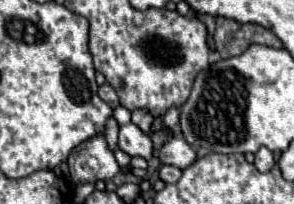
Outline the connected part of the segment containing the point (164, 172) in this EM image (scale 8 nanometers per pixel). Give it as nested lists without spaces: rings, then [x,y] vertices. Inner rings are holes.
[[[162,165],[158,173],[160,173],[160,179],[164,183],[176,183],[180,179],[180,175],[182,175],[182,171],[178,167],[174,167],[174,165]]]

